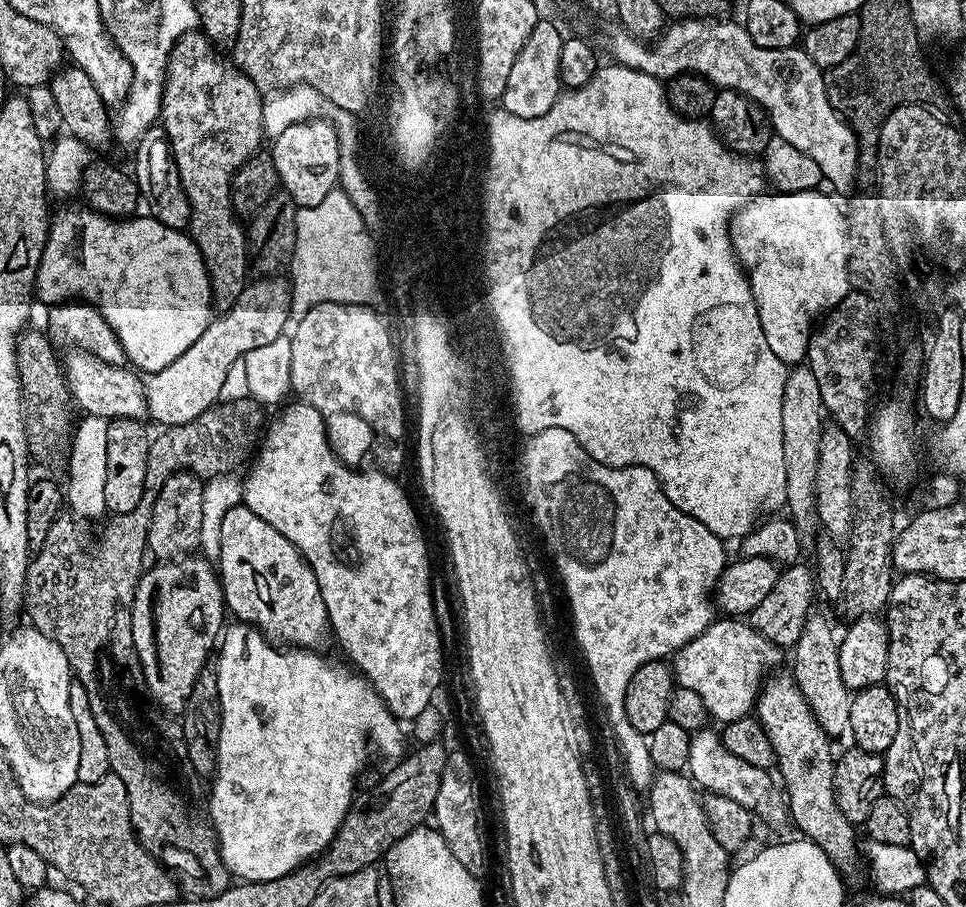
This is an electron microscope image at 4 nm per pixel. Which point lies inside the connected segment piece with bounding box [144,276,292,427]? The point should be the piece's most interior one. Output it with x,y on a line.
181,391

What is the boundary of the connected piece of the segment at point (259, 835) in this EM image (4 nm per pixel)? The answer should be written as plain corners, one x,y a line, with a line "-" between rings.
232,622
223,629
219,652
220,660
217,659
215,665
218,674
218,694
220,695
220,737
218,738
216,771
210,780
212,797
207,797
206,800
208,815
212,827
216,830
216,840
220,843
222,862
237,881
255,882
282,878
299,868
301,864
316,859
320,853
327,850
338,826
342,826
342,818
346,818
348,807
351,806
354,799
354,793
357,791
356,777
366,767
364,759
368,756
368,747
372,747
376,752
381,752
384,756
396,756
392,758
400,758
405,755
404,732
400,729
403,727
401,721
397,720
393,712
386,706
383,698
374,690
371,682
365,680
359,672
351,667
348,667
349,669
335,668
326,657
319,656
321,654
319,651
294,647
289,647
287,651
284,651
252,625

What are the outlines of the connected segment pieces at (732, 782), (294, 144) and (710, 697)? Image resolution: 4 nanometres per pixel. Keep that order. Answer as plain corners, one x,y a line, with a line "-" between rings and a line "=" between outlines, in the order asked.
707,728
692,735
686,770
693,783
707,793
718,793
722,797
733,799
740,806
752,810
759,821
762,819
770,826
787,825
790,818
787,799
777,785
777,789
775,788
775,777
772,778
768,770
753,766
728,752
722,743
721,735
713,730
=
317,118
303,120
294,126
286,126
270,145
279,187
296,203
297,209
318,206
326,194
330,194
340,182
340,139
331,122
=
716,618
698,638
676,651
670,667
679,687
701,695
713,721
727,722
749,715
755,709
761,687
780,655
781,649
758,634
751,623
740,618

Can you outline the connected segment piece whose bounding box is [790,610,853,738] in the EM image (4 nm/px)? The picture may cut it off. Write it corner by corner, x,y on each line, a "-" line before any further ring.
819,610
809,612
802,626
802,634
794,646
795,652
796,661
790,668
790,674
795,678
802,698
806,698
818,726
822,726
822,730
830,738
845,735
850,726
850,702
853,693
846,686
846,682
842,682
838,666
838,636
832,633
831,622

